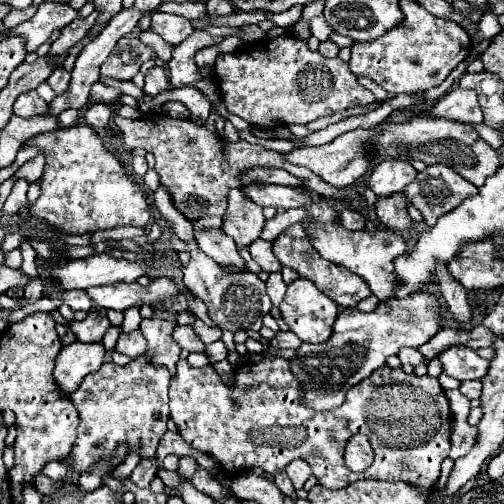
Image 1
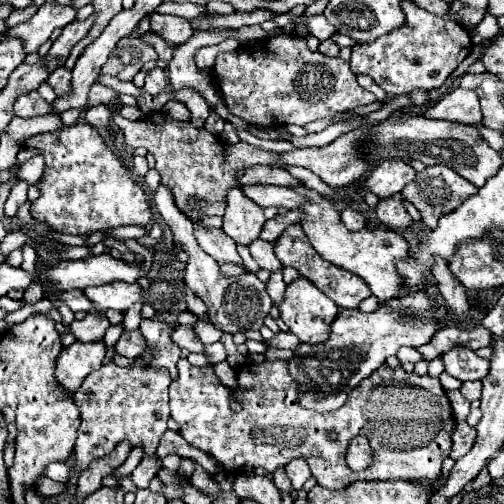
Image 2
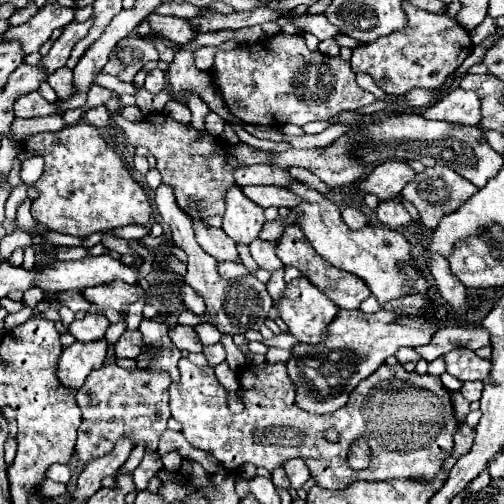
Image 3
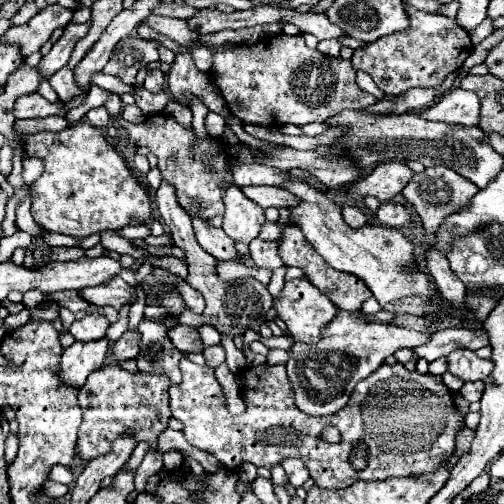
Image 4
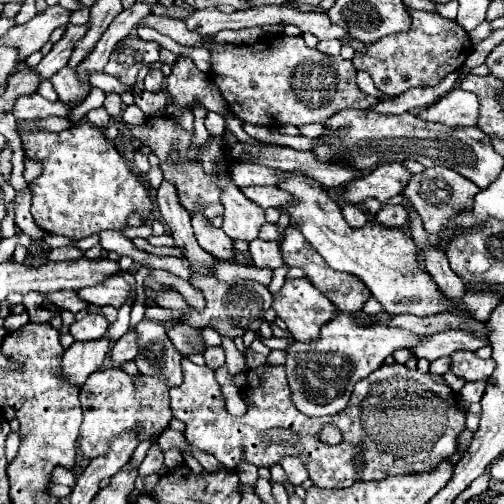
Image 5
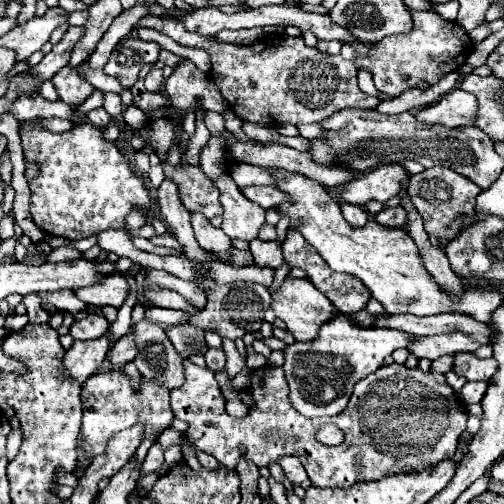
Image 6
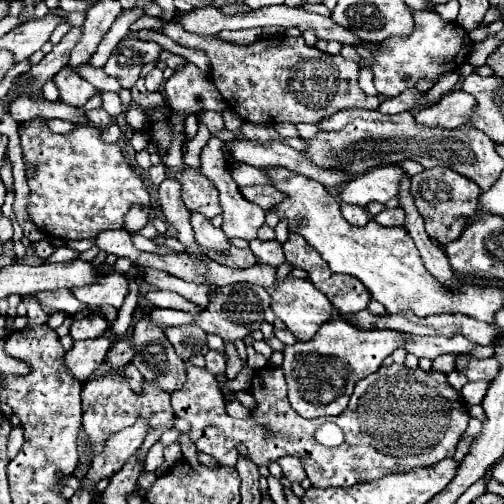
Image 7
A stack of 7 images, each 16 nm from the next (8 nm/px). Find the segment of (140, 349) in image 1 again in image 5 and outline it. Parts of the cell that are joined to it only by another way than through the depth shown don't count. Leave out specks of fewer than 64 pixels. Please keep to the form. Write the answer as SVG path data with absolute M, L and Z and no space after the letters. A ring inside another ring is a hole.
M134 330L126 332L118 342L114 342L110 352L114 366L120 366L126 360L134 360L136 354L138 354L138 336Z

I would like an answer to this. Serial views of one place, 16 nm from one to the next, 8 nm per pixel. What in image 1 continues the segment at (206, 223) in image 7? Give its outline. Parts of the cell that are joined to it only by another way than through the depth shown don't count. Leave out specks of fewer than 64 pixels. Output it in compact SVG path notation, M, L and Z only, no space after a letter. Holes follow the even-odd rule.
M210 228L210 230L198 230L196 234L198 248L216 260L220 266L232 266L240 272L246 272L246 264L238 252L238 246L220 230L220 228Z

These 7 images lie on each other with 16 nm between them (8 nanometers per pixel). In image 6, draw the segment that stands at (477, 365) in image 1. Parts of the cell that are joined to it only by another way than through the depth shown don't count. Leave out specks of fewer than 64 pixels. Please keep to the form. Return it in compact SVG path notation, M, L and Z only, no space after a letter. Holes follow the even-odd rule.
M456 352L452 354L452 358L454 358L452 372L464 376L466 380L490 380L496 370L496 362L492 358L480 360L472 352Z

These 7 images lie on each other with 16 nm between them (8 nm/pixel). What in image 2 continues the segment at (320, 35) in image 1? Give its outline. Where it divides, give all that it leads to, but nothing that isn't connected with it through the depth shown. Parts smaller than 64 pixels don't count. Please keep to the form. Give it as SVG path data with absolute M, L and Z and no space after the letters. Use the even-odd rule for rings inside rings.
M314 16L314 18L308 18L308 30L310 34L314 34L320 42L324 42L326 38L330 38L336 30L330 28L330 24L324 20L324 16Z

